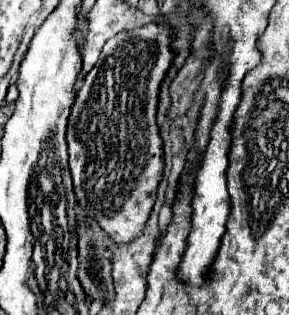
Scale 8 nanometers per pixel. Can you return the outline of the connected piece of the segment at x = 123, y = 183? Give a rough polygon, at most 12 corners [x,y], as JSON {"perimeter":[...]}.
{"perimeter":[[162,23],[112,37],[68,117],[80,207],[138,235],[162,177]]}

